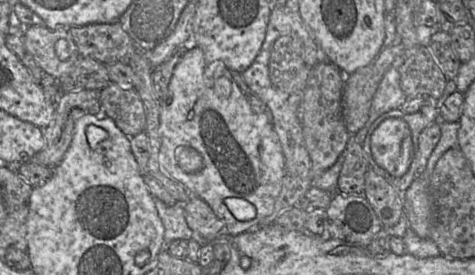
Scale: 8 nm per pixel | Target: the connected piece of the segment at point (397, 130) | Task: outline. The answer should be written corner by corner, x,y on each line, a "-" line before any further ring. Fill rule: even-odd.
401,118
385,119
371,136
371,154
375,162
390,175
405,175
414,155
408,124

